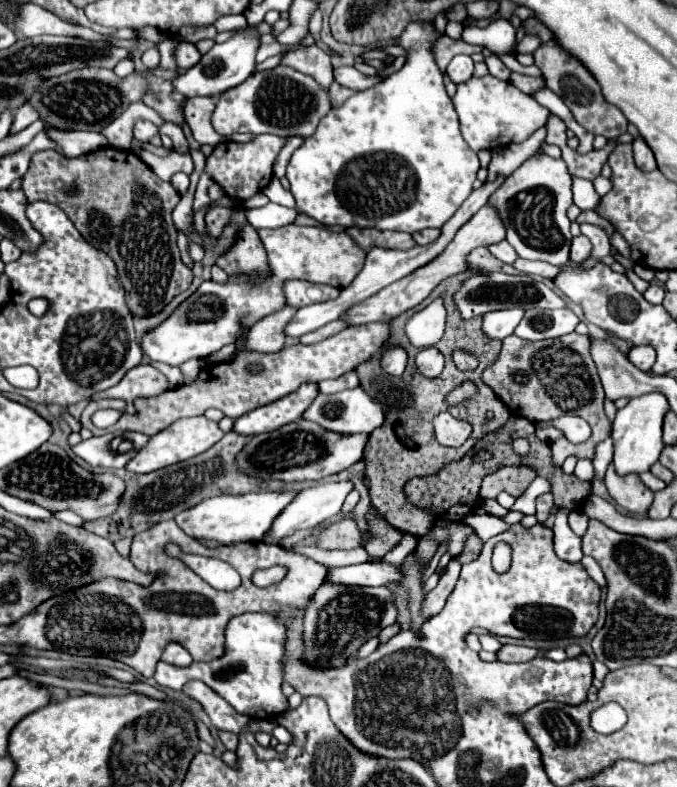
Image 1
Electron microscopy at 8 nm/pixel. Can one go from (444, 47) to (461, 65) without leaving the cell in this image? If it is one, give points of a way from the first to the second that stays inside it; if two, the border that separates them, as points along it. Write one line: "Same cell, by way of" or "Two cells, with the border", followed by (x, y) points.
Two cells, with the border (446, 73), (447, 66), (449, 66), (451, 60), (453, 60), (455, 56), (464, 53), (466, 55), (471, 55)

